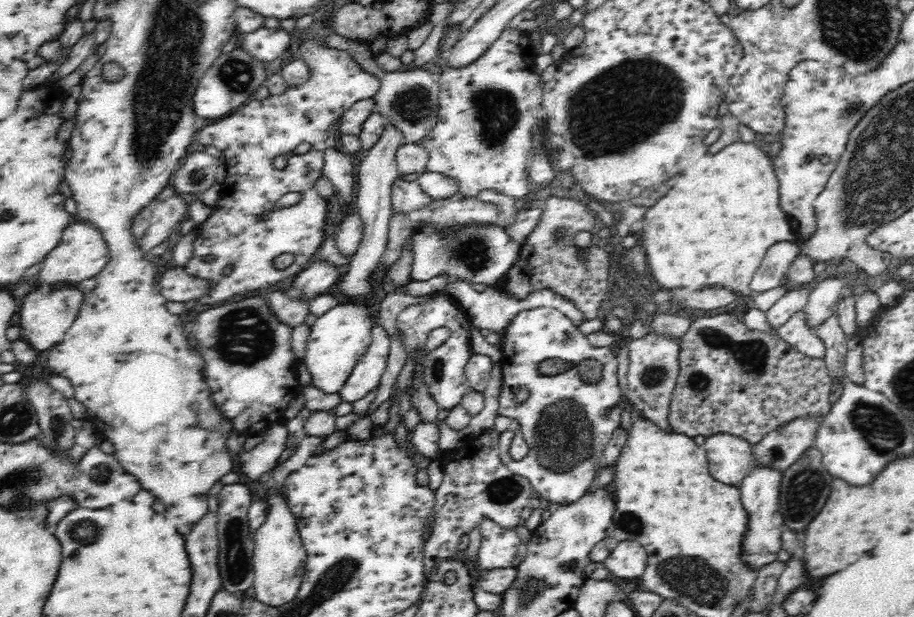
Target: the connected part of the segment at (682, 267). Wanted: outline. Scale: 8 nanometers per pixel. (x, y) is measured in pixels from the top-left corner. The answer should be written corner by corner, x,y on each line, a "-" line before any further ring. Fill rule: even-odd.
742,140
731,142
728,146
720,150
720,152
716,152
716,154
706,154
704,158
700,158
700,160
696,162
696,166
694,166
690,172
684,174
684,180
676,182
674,188
670,188
670,192
668,192
664,198
660,198
654,206
649,207
646,214
640,220
643,228
642,244
646,250
648,270
651,271
652,278
666,289
687,287
692,288
692,290
700,290
706,285
724,285
734,292
744,292
744,290
748,290
748,287
750,287
753,281
753,276
762,263
764,256
766,256
770,246
778,241
794,243
798,239
798,233
790,227
788,216
786,216
785,210
782,210
779,188
780,183
776,169
774,169
773,158
768,156
766,151
760,150
760,146
754,143
748,143

